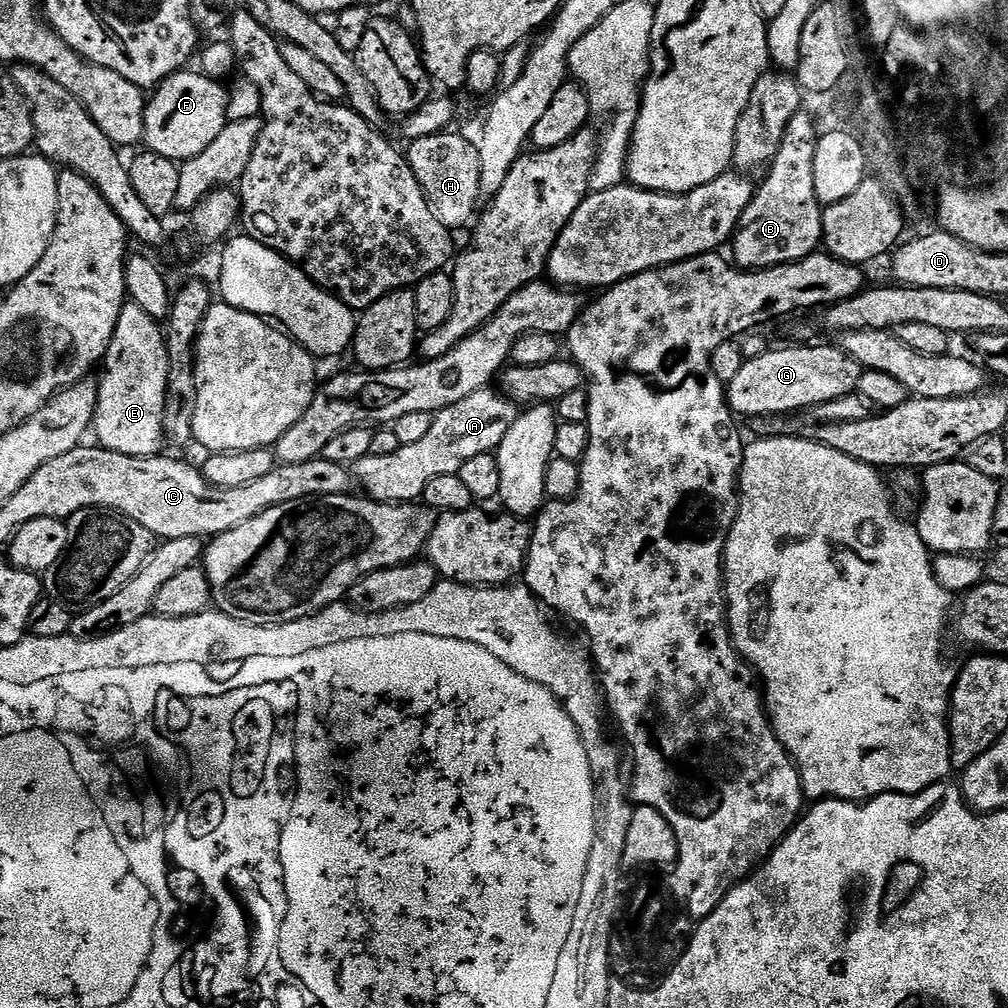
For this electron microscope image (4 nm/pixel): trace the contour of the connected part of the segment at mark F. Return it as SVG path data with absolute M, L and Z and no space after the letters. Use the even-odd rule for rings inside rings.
M181 70L168 76L151 93L144 106L144 138L147 151L162 154L183 162L202 154L218 134L229 124L227 87L219 80L214 80L200 70L188 72Z

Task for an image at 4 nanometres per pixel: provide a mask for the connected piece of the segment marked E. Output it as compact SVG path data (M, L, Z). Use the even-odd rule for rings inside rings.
M125 303L122 314L118 314L118 326L114 326L114 338L110 342L108 352L104 355L102 361L102 369L104 368L104 377L99 377L98 402L96 403L96 419L94 421L94 436L98 439L99 447L117 452L118 454L126 454L127 456L154 456L161 451L160 448L166 444L164 434L164 403L166 402L166 374L168 373L168 355L166 354L166 342L164 341L164 328L154 318L150 318L150 314L146 314L146 310L142 310L134 303Z

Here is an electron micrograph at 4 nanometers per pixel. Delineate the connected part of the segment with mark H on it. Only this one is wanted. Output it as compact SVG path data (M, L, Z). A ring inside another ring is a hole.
M445 130L411 141L407 147L408 165L410 170L414 170L414 178L418 178L418 186L422 186L426 194L426 202L434 218L438 218L438 222L442 222L442 226L450 230L464 228L468 223L469 227L481 207L480 200L482 201L482 158L479 143L475 139L472 141L459 136L456 130Z

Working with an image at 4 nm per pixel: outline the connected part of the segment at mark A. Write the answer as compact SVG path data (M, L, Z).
M491 387L483 388L478 390L478 394L470 394L470 398L454 402L454 406L446 406L446 410L435 413L422 442L414 442L414 446L400 446L394 454L362 457L354 464L355 483L359 487L361 484L373 500L416 502L423 497L426 486L434 482L434 478L455 476L466 462L470 462L470 458L475 458L477 454L495 453L502 438L506 438L506 430L514 426L518 408L503 391L492 391Z

